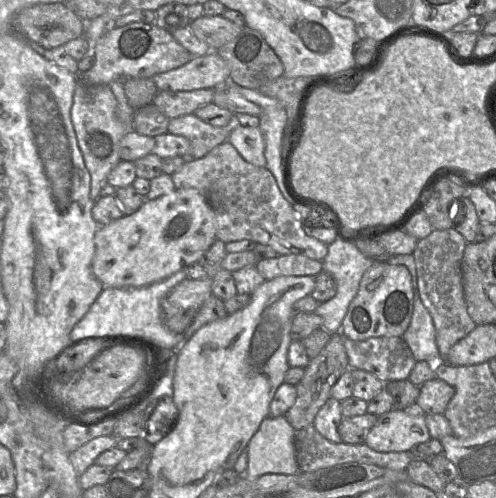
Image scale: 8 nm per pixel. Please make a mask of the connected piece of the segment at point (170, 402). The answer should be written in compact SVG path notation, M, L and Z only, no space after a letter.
M173 397L161 398L144 423L143 438L155 445L173 428L178 417L178 409Z

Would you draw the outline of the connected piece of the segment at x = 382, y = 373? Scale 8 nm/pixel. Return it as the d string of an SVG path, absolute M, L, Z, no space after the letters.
M402 336L354 341L343 337L350 369L373 374L384 384L408 379L416 361Z

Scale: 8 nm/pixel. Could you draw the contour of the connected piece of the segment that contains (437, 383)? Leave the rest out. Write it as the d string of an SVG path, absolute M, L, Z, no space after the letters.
M435 377L419 387L415 410L422 414L444 414L454 395L454 389L445 381Z

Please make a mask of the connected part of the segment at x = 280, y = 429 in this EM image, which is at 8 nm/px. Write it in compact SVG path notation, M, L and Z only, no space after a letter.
M286 416L266 417L248 443L245 478L256 481L265 474L295 475L298 472L295 429Z

